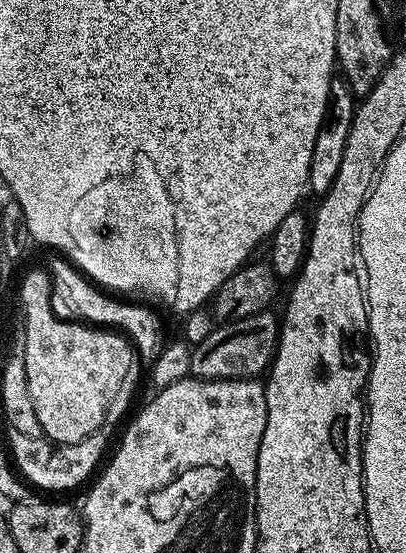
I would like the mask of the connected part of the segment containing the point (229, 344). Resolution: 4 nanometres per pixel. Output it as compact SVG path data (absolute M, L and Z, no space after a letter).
M265 310L235 323L215 326L214 331L192 350L190 375L196 379L252 379L269 368L278 346L280 323Z

